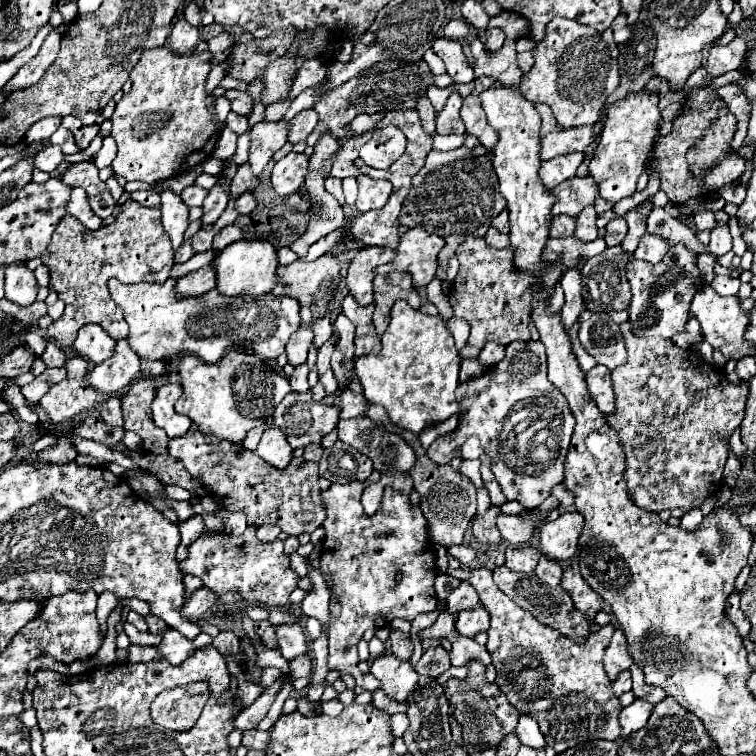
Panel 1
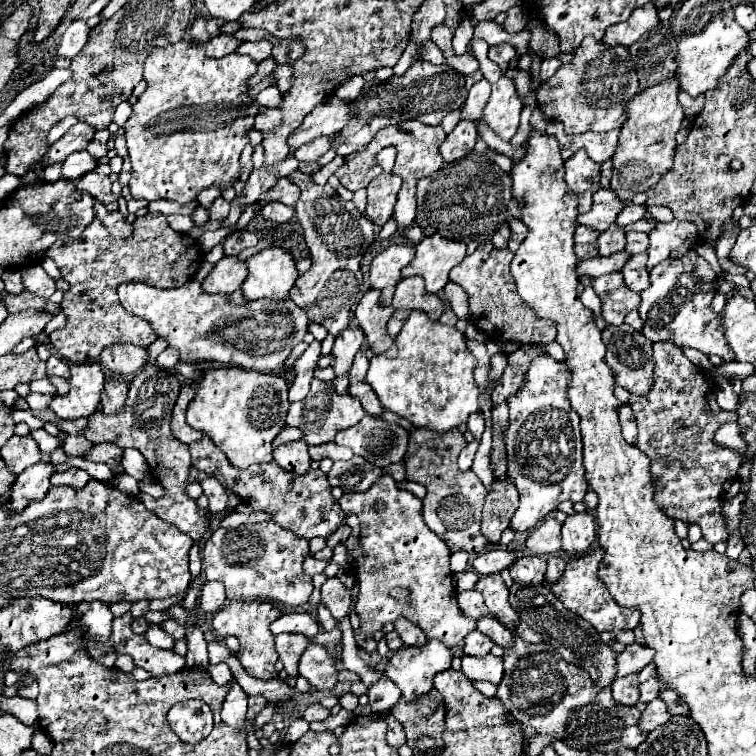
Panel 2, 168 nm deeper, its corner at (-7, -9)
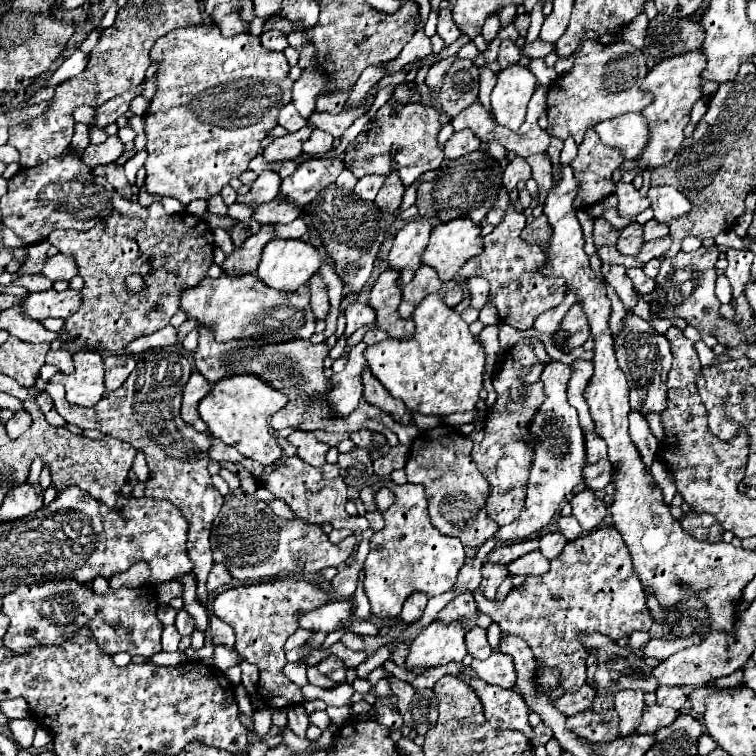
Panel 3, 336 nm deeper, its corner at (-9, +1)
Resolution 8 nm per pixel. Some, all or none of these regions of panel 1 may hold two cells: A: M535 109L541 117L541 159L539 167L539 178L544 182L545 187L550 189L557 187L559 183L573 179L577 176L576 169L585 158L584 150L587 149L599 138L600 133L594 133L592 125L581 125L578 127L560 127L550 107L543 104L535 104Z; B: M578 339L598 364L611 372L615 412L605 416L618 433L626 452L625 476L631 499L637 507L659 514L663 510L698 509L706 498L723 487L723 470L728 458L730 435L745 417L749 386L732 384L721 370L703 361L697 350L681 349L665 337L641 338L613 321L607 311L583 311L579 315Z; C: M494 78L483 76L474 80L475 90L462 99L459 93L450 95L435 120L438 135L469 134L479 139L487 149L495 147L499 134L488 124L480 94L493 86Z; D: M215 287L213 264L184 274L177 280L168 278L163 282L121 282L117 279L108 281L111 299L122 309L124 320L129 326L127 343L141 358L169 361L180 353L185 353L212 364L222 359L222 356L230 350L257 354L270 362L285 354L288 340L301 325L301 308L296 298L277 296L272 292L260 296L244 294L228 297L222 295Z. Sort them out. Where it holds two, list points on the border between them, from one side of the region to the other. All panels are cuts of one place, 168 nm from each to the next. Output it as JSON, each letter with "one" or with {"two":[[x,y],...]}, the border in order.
{"A":{"two":[[583,152],[567,152],[542,162]]},"B":{"two":[[624,329],[622,338],[627,358],[624,363],[610,371]]},"C":{"two":[[463,99],[460,107],[460,116],[467,133]]},"D":{"two":[[177,280],[174,289],[182,296],[199,295],[215,288]]}}

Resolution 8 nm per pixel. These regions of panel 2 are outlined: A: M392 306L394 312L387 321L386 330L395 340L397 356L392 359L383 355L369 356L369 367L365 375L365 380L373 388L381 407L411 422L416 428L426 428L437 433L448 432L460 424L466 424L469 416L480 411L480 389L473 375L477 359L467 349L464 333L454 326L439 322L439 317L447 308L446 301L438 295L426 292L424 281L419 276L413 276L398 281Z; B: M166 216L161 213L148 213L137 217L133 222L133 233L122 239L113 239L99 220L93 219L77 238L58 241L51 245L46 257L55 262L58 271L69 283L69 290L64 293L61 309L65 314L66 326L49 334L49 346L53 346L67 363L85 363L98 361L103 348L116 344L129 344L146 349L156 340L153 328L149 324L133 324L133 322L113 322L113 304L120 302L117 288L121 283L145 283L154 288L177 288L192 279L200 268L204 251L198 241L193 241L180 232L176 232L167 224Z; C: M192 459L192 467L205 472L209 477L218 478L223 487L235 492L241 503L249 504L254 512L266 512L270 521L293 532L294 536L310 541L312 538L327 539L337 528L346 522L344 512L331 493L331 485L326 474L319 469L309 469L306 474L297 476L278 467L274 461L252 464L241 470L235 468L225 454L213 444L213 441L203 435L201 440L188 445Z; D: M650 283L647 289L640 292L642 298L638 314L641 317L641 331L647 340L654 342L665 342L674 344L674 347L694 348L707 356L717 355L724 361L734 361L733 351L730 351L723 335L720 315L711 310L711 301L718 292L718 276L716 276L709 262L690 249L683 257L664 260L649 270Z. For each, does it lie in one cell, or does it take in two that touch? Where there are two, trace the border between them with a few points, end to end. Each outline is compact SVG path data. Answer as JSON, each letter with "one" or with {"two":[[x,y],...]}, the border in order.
{"A":{"two":[[438,321],[430,319],[421,309],[414,309],[406,317],[401,329],[394,338]]},"B":"one","C":"one","D":"one"}

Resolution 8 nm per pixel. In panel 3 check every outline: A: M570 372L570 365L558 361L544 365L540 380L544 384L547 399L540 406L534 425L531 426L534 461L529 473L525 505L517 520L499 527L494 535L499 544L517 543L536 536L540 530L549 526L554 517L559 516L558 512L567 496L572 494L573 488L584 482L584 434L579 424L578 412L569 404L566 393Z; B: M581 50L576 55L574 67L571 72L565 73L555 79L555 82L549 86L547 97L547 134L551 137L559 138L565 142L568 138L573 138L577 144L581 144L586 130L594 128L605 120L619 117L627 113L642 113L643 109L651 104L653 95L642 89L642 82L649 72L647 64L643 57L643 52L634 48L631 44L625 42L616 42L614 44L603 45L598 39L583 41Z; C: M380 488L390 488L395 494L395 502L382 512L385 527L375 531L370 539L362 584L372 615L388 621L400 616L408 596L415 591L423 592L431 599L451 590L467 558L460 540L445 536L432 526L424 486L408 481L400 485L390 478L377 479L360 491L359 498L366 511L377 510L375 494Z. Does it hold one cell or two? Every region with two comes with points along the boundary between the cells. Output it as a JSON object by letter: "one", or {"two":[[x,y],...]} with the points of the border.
{"A":"one","B":"one","C":"one"}

